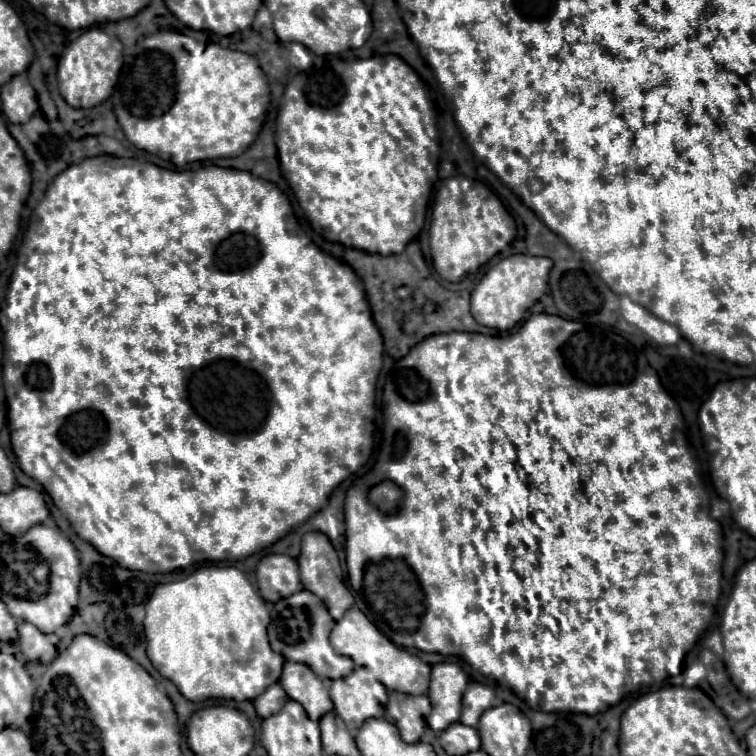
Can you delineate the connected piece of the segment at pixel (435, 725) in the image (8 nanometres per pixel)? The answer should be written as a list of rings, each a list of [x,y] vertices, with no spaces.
[[[458,663],[432,665],[432,681],[428,691],[432,713],[426,717],[426,723],[432,731],[440,733],[460,719],[462,697],[466,689],[468,689],[468,675]]]

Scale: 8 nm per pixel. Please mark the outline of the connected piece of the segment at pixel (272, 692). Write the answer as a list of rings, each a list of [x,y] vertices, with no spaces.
[[[276,683],[268,687],[268,691],[264,691],[260,697],[254,699],[254,707],[256,707],[256,713],[262,719],[266,719],[268,715],[274,715],[276,711],[280,711],[280,707],[284,707],[286,701],[288,701],[286,691]]]

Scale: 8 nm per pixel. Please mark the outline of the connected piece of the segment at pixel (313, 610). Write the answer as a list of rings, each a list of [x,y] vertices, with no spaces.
[[[302,589],[300,593],[294,593],[292,597],[288,599],[282,599],[288,607],[302,607],[306,609],[308,617],[310,617],[310,623],[312,623],[312,633],[310,633],[310,639],[308,641],[300,641],[300,643],[294,643],[294,645],[284,645],[282,641],[278,641],[278,637],[274,637],[274,651],[280,651],[286,661],[298,661],[298,663],[308,663],[308,667],[312,667],[312,671],[316,671],[316,675],[320,679],[340,679],[344,675],[348,675],[352,669],[354,669],[354,661],[344,657],[344,655],[338,655],[332,645],[330,645],[330,631],[334,627],[334,619],[330,617],[328,609],[324,607],[324,603],[310,591]]]

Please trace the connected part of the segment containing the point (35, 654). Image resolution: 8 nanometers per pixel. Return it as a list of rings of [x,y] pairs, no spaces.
[[[22,621],[18,625],[18,635],[20,635],[20,639],[18,639],[20,651],[28,661],[40,661],[40,663],[48,665],[58,655],[55,645],[58,642],[56,634],[42,633],[32,623]]]

